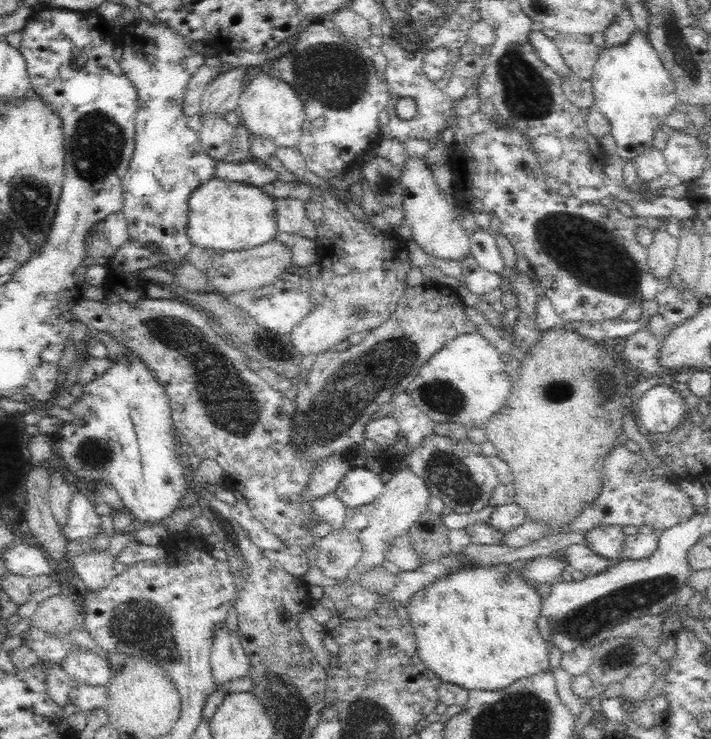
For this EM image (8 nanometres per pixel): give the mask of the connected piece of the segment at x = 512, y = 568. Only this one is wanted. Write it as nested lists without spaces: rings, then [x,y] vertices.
[[[518,560],[492,566],[458,566],[412,594],[406,609],[415,630],[417,653],[425,667],[441,682],[456,684],[466,690],[502,690],[518,680],[550,669],[550,647],[537,629],[543,598],[533,584],[517,574],[522,563]]]

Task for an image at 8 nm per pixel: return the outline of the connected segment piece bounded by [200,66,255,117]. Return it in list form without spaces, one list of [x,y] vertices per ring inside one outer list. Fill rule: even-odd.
[[[249,66],[226,67],[225,71],[208,83],[200,104],[200,114],[224,117],[231,110],[237,111],[239,96],[246,86],[246,80],[254,70]]]

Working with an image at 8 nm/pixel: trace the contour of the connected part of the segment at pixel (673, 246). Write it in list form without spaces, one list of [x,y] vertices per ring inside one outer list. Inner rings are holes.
[[[660,218],[660,226],[653,231],[653,241],[648,249],[647,263],[653,275],[660,280],[668,279],[670,272],[675,270],[678,240],[666,231],[663,218]]]

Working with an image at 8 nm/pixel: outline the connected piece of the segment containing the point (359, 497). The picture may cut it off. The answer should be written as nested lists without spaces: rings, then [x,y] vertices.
[[[359,463],[340,480],[334,493],[342,500],[342,504],[346,505],[347,510],[356,510],[374,502],[383,493],[385,477]]]

